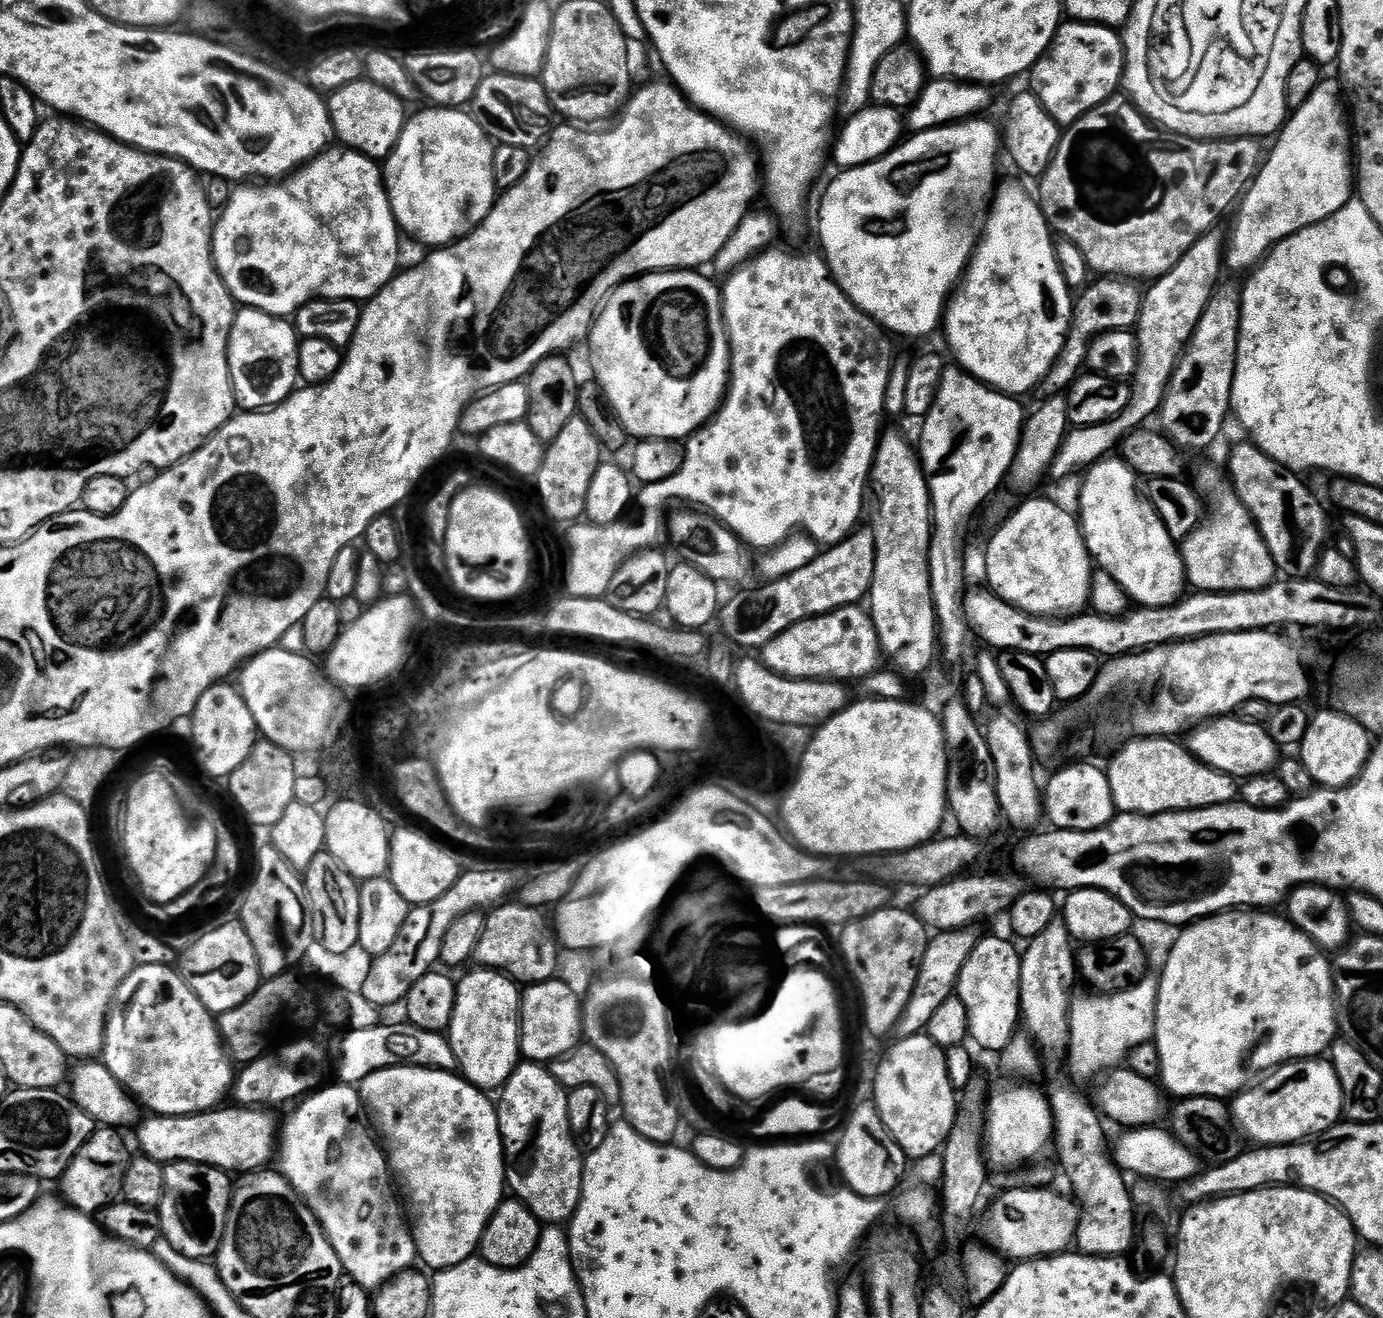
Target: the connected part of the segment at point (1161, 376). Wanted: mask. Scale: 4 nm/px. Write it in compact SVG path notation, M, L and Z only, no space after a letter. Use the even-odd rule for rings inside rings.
M1213 230L1205 234L1205 236L1201 238L1201 240L1196 240L1194 242L1194 246L1190 246L1190 250L1187 252L1187 254L1184 255L1184 257L1181 260L1179 260L1178 263L1176 263L1176 265L1174 265L1170 269L1170 271L1168 271L1167 274L1165 274L1162 277L1159 277L1159 279L1157 279L1155 283L1153 283L1151 287L1149 287L1153 287L1149 290L1149 292L1145 291L1143 293L1140 302L1140 317L1137 318L1136 327L1134 329L1134 335L1136 337L1136 374L1135 376L1131 377L1130 380L1130 387L1132 389L1132 397L1130 398L1130 402L1126 406L1126 410L1122 410L1117 416L1115 416L1114 418L1110 418L1104 424L1091 424L1090 426L1086 426L1085 428L1075 427L1074 429L1071 429L1066 438L1064 439L1061 449L1052 463L1050 474L1053 479L1058 479L1060 477L1068 476L1070 474L1075 474L1078 471L1093 466L1097 463L1097 461L1105 459L1111 453L1109 452L1110 450L1114 449L1115 446L1117 449L1117 447L1119 447L1123 443L1124 438L1129 436L1132 432L1135 432L1136 429L1145 427L1145 425L1149 423L1148 419L1150 419L1151 416L1153 419L1153 417L1155 417L1157 413L1159 413L1160 409L1164 407L1164 395L1168 393L1168 383L1170 383L1172 380L1172 375L1174 374L1174 370L1176 369L1176 363L1180 361L1180 356L1183 354L1189 338L1194 334L1194 330L1198 326L1198 322L1202 318L1202 314L1204 313L1204 311L1206 310L1206 306L1210 302L1212 293L1216 291L1218 287L1218 281L1221 279L1221 277L1219 278L1220 264L1222 268L1222 261L1225 259L1226 256L1226 240L1225 237L1223 240L1223 238L1220 237L1218 233L1219 231Z

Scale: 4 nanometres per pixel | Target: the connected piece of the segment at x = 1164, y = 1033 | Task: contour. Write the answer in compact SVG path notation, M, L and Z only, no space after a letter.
M1229 910L1206 916L1195 924L1189 924L1176 940L1176 945L1168 952L1168 961L1164 964L1164 973L1158 976L1156 989L1156 1035L1154 1043L1162 1058L1162 1084L1176 1098L1189 1096L1214 1096L1232 1098L1245 1091L1257 1078L1271 1073L1282 1064L1291 1064L1293 1060L1306 1060L1327 1053L1338 1039L1338 1001L1334 964L1324 949L1318 947L1301 929L1295 928L1292 921L1283 915L1271 916L1268 910Z

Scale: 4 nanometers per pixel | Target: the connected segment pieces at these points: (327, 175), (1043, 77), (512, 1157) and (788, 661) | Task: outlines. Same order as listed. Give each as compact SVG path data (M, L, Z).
M332 146L313 156L307 164L296 168L283 182L268 182L265 188L248 188L252 186L240 186L236 193L228 200L224 213L219 213L212 230L212 260L216 263L216 273L220 275L221 282L230 290L233 300L237 305L246 308L257 308L271 316L291 317L297 308L310 301L317 300L354 300L367 302L377 296L385 285L393 279L400 266L400 227L393 217L389 206L388 194L384 188L382 168L369 156L363 156L360 152L345 150L340 146Z
M1061 23L1060 29L1052 39L1052 45L1044 51L1042 58L1038 58L1031 72L1031 91L1044 107L1046 114L1056 124L1070 125L1117 95L1124 78L1124 41L1121 33L1117 29L1107 28L1104 24Z
M520 1062L516 1071L502 1087L499 1093L498 1111L500 1114L500 1133L504 1139L504 1170L506 1173L506 1184L511 1195L525 1204L534 1215L536 1215L541 1225L544 1226L564 1226L571 1221L572 1215L578 1210L580 1205L580 1195L582 1194L582 1182L584 1181L584 1156L580 1147L576 1145L576 1140L572 1137L570 1122L568 1121L568 1092L557 1080L552 1077L551 1071L540 1062Z
M860 606L835 608L833 612L827 612L790 626L790 630L778 634L778 638L774 638L764 645L762 649L763 665L780 676L792 677L796 680L863 681L865 677L871 676L881 667L882 649L876 628L872 625L871 615L865 609L863 612L862 609L863 607Z

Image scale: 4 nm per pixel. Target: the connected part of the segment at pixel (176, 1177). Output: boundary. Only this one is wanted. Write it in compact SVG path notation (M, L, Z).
M185 1160L167 1165L166 1194L162 1194L160 1230L163 1239L186 1256L194 1260L211 1261L222 1246L226 1234L226 1222L232 1205L234 1180L229 1173L209 1164L191 1164Z

